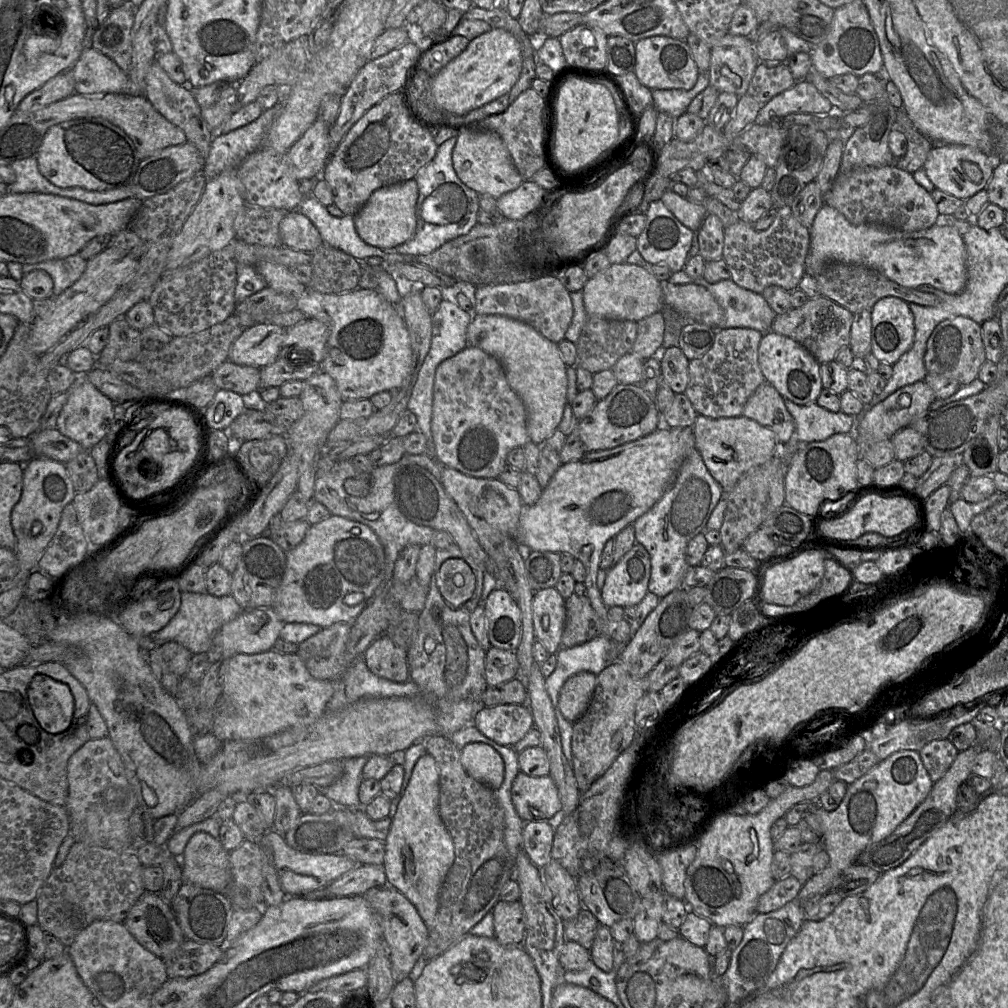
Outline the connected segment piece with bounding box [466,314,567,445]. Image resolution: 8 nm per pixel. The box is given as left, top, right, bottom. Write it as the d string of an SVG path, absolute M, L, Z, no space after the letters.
M473 314L466 336L468 346L477 347L499 361L509 386L525 406L531 442L545 445L546 439L558 429L567 402L567 366L557 344L522 321L494 314Z

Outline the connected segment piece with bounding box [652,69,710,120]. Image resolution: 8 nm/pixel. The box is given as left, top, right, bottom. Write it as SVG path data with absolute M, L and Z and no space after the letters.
M708 72L700 73L695 86L685 90L652 90L653 104L658 112L669 114L675 120L687 113L687 108L692 100L709 85Z

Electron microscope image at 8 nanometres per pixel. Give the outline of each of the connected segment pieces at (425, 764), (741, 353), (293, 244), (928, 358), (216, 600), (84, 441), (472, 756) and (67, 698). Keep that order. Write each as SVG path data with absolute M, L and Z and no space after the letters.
M426 753L416 762L410 781L403 792L390 831L385 840L384 872L387 884L401 892L417 909L422 920L433 920L439 904L439 893L444 879L455 860L451 834L439 814L440 773L434 757Z
M752 328L717 329L712 347L701 358L689 361L689 382L684 394L698 415L708 418L742 416L749 397L766 381L758 363L762 337L763 333Z
M298 209L284 216L279 232L282 244L295 250L313 252L324 244L318 229Z
M957 316L939 323L928 339L924 356L928 373L954 378L960 387L978 378L979 370L986 360L981 325L965 316Z
M182 592L178 612L164 628L150 637L156 645L174 641L186 647L192 654L207 652L216 632L242 612L243 609L232 595L217 597L208 593Z
M78 375L75 383L67 390L67 395L67 402L57 418L56 429L79 443L85 450L91 450L109 431L114 418L115 404L101 393L86 375Z
M471 742L460 749L460 760L465 771L475 780L496 790L504 780L504 761L490 745Z
M37 674L28 685L27 696L34 717L46 732L57 734L69 728L74 699L66 684Z

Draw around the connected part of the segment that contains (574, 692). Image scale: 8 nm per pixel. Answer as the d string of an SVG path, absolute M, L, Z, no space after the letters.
M581 671L569 677L562 686L558 699L565 719L577 722L587 710L596 686L597 675Z

